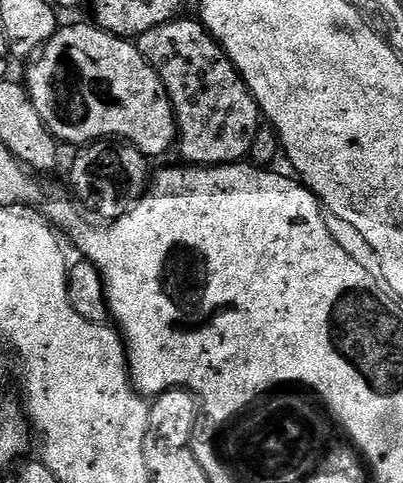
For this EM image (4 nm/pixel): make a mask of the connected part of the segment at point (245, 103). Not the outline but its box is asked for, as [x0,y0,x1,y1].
[138,20,262,167]

